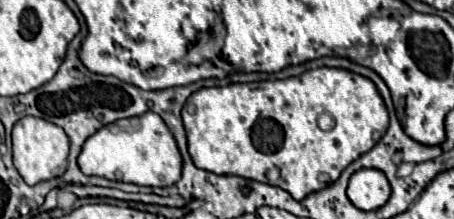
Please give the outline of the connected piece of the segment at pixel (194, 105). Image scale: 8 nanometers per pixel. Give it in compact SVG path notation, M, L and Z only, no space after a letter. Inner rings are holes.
M322 66L284 80L264 80L248 86L228 84L222 88L202 88L186 100L182 108L182 122L188 138L188 152L198 168L214 174L232 174L280 186L282 190L290 192L294 200L302 200L310 192L322 190L338 180L342 170L352 160L360 158L376 144L372 132L386 132L388 112L372 80L344 68ZM324 112L332 114L336 122L328 132L320 130L316 122Z

